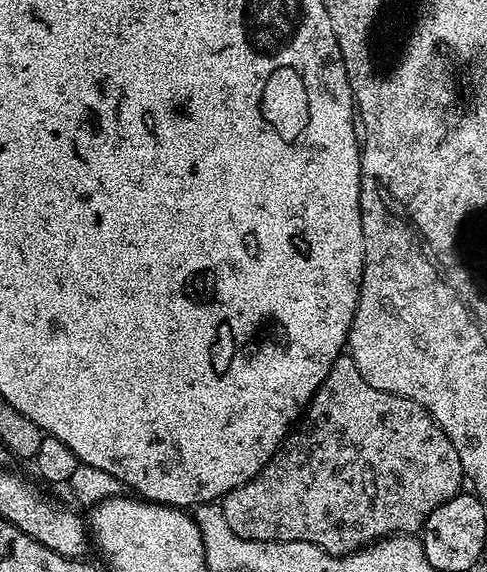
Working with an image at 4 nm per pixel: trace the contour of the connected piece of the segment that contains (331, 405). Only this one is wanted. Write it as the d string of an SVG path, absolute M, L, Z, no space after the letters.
M348 354L340 356L331 366L327 378L323 378L319 390L307 405L308 416L310 428L298 427L296 430L290 431L281 447L277 449L277 453L267 462L267 466L263 466L263 470L259 470L259 474L255 478L251 478L243 486L231 490L220 501L219 507L223 518L227 518L227 526L231 526L231 530L235 530L235 534L239 534L239 538L311 542L323 549L324 552L332 553L333 556L343 556L346 552L356 552L358 548L382 538L420 533L430 514L439 506L443 506L443 502L447 502L462 491L461 484L463 485L465 480L465 471L459 462L459 454L455 450L455 446L451 446L451 438L447 438L447 434L437 425L433 415L427 410L423 410L423 406L419 406L419 402L411 402L402 396L375 390L375 386L371 386L361 377L352 356Z

